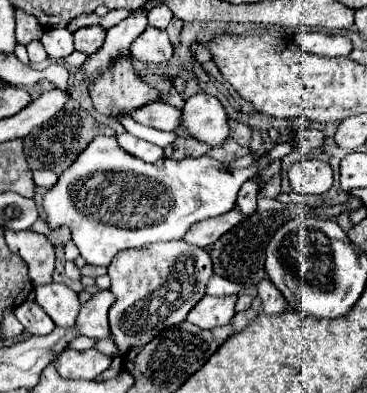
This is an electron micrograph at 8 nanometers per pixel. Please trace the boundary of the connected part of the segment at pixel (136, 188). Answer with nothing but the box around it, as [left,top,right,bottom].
[43,135,293,265]

